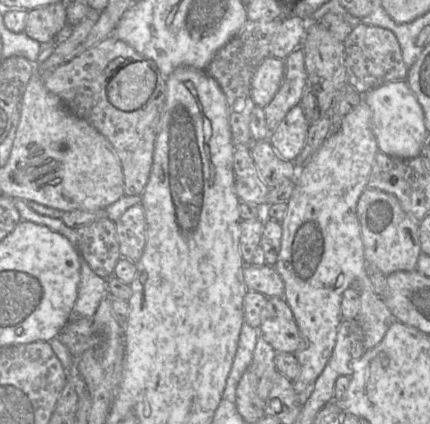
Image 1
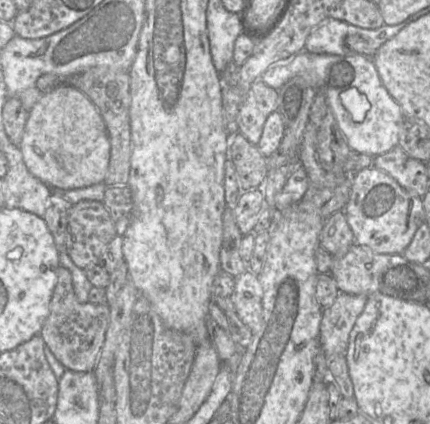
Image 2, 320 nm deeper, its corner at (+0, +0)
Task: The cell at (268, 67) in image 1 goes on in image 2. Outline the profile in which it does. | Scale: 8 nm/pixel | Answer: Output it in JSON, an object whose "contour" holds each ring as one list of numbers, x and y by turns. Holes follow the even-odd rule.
{"contour":[[303,50,287,65,272,65,260,81,278,90,294,76,301,76,317,91,324,92,327,106,351,151,376,157,398,146,405,117,399,104,383,86,371,57,357,53,345,56,313,54]]}

